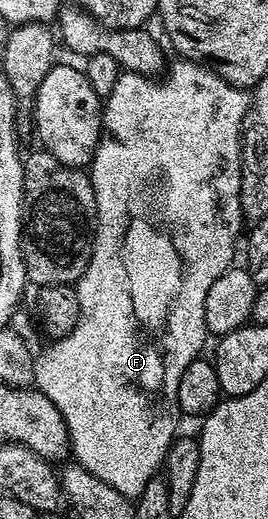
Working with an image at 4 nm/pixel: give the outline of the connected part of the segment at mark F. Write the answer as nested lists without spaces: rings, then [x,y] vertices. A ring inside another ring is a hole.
[[[176,58],[176,61],[167,65],[166,71],[162,78],[153,78],[151,76],[143,76],[140,73],[132,73],[121,71],[118,82],[114,82],[114,90],[110,93],[102,104],[102,115],[100,118],[100,137],[98,138],[98,146],[94,150],[94,158],[90,165],[90,175],[92,178],[92,185],[94,186],[94,194],[96,195],[96,231],[92,241],[92,257],[86,266],[86,270],[80,279],[76,281],[74,287],[78,296],[78,314],[77,324],[70,330],[68,336],[64,336],[52,342],[52,345],[45,350],[44,353],[35,357],[34,363],[36,365],[36,378],[34,381],[35,387],[46,398],[50,398],[50,402],[54,402],[54,406],[58,406],[58,410],[62,414],[62,418],[68,427],[68,442],[70,445],[71,455],[74,457],[75,463],[84,467],[90,474],[94,474],[94,478],[102,478],[102,482],[106,482],[106,486],[114,486],[114,490],[118,490],[118,494],[129,498],[135,498],[142,494],[142,490],[146,490],[146,482],[150,482],[161,471],[164,458],[168,455],[168,448],[171,446],[174,437],[177,435],[176,427],[182,421],[182,413],[180,404],[176,400],[178,398],[178,382],[182,378],[182,373],[186,370],[186,366],[190,366],[190,362],[194,362],[201,355],[200,352],[204,348],[204,339],[209,339],[210,333],[206,326],[206,293],[209,292],[210,286],[214,286],[214,282],[218,282],[218,278],[222,278],[222,274],[227,272],[229,268],[233,267],[236,256],[236,239],[240,236],[240,227],[246,224],[246,217],[242,206],[240,205],[240,138],[244,130],[244,116],[248,112],[250,103],[250,96],[245,89],[236,88],[233,84],[228,84],[224,79],[213,72],[211,68],[197,64],[194,60],[186,60],[183,58]],[[144,264],[152,264],[152,280],[156,283],[156,288],[160,292],[168,292],[168,297],[165,298],[164,304],[168,307],[168,313],[164,316],[164,333],[161,336],[140,336],[140,271],[143,270]]]

